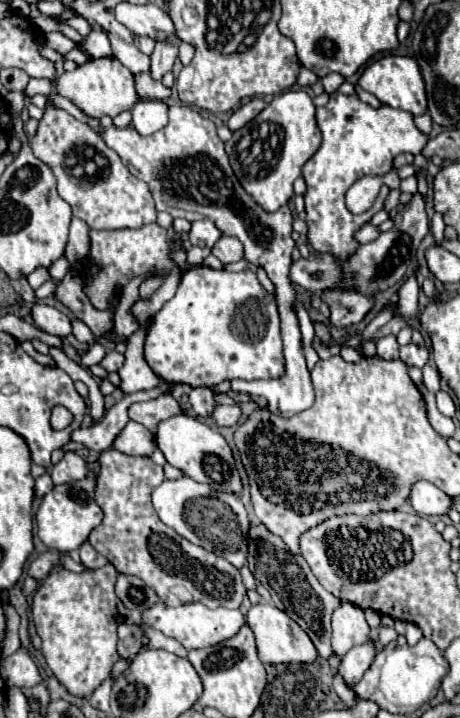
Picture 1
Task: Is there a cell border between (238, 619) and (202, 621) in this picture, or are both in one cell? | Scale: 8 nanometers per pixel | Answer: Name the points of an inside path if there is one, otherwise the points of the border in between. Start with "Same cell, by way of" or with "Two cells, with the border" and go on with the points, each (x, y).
Same cell, by way of (220, 619)

